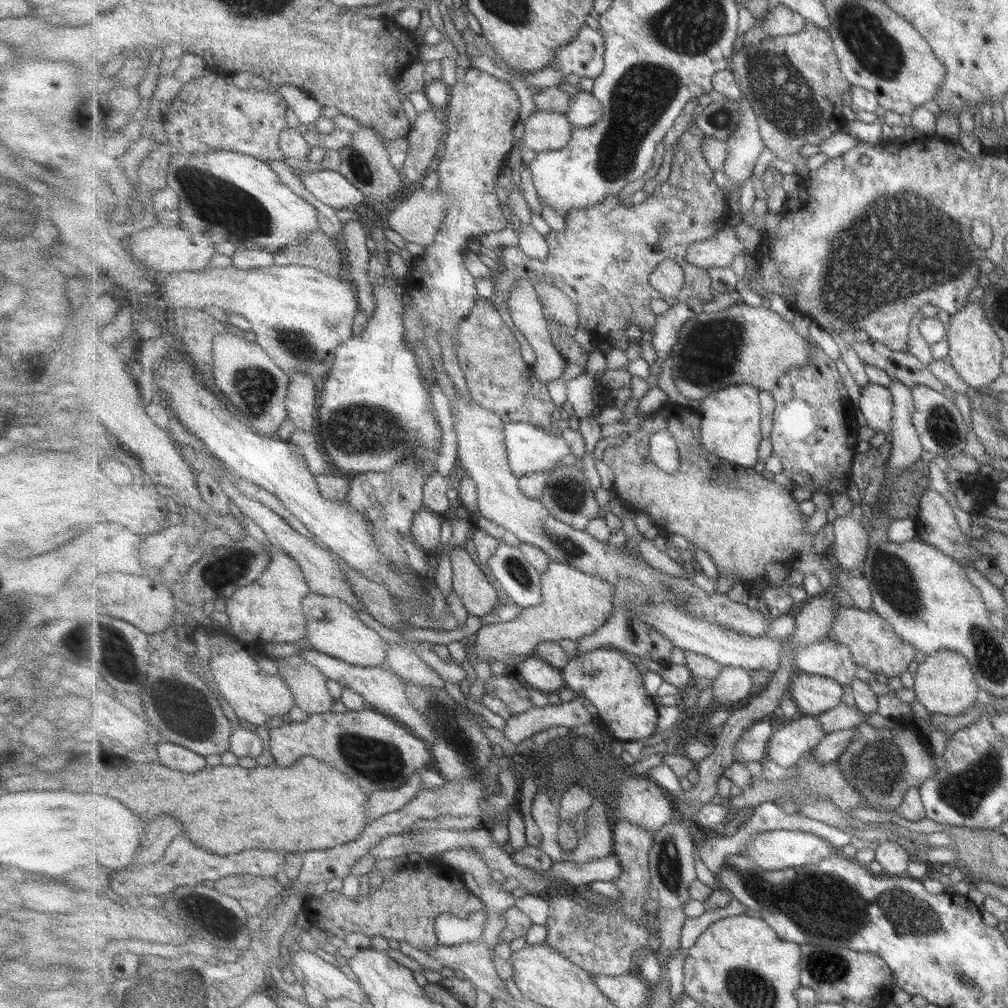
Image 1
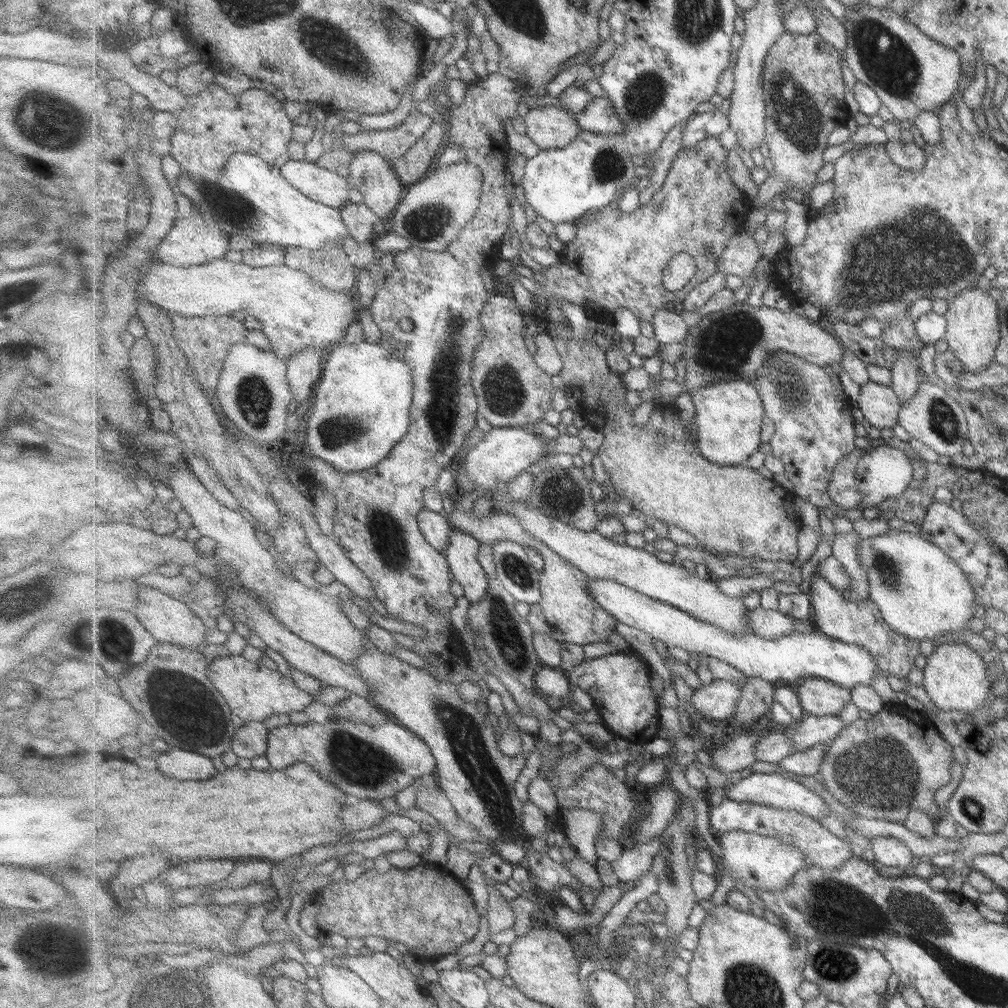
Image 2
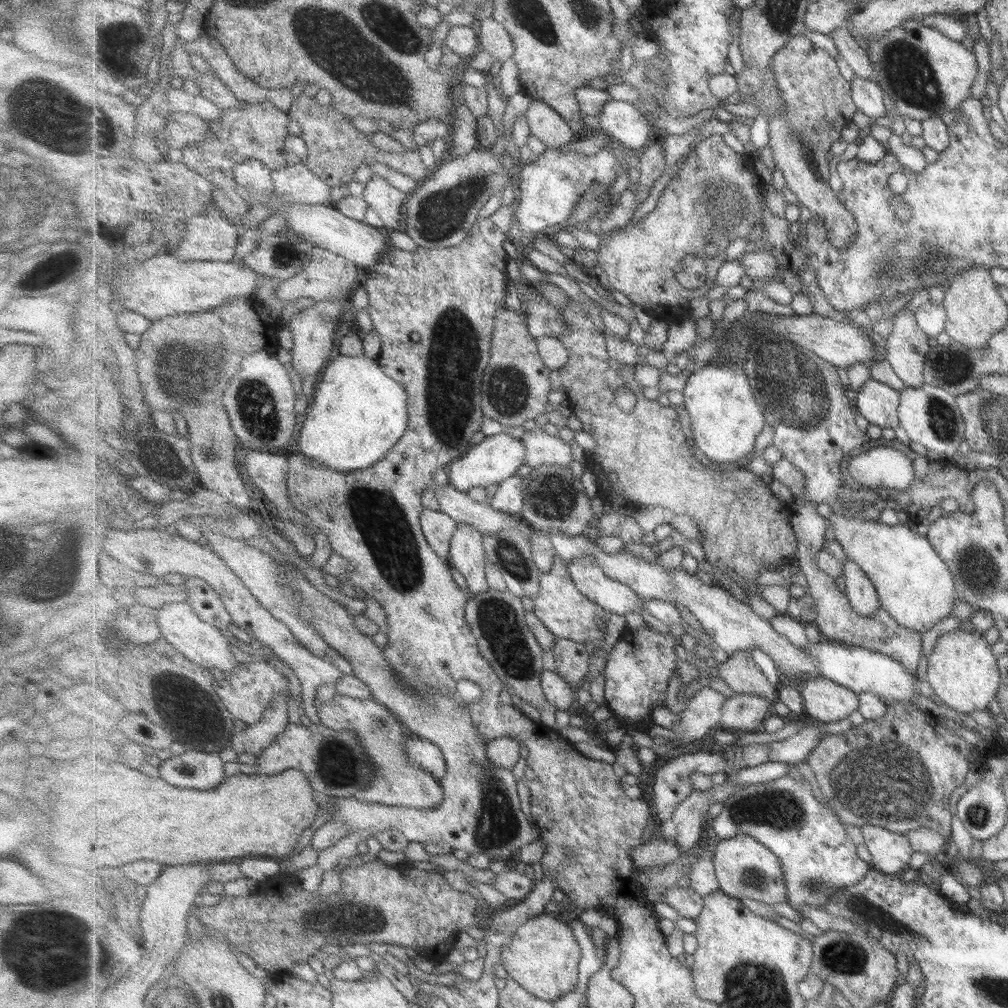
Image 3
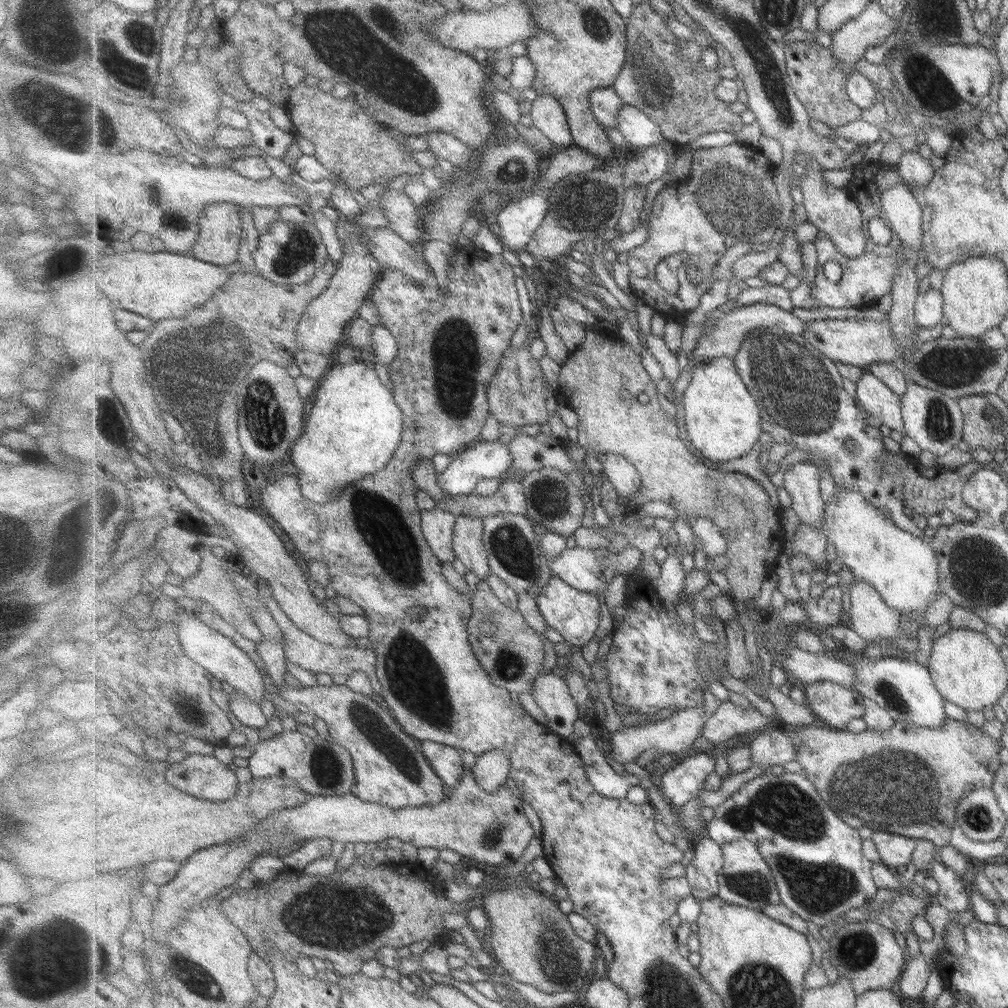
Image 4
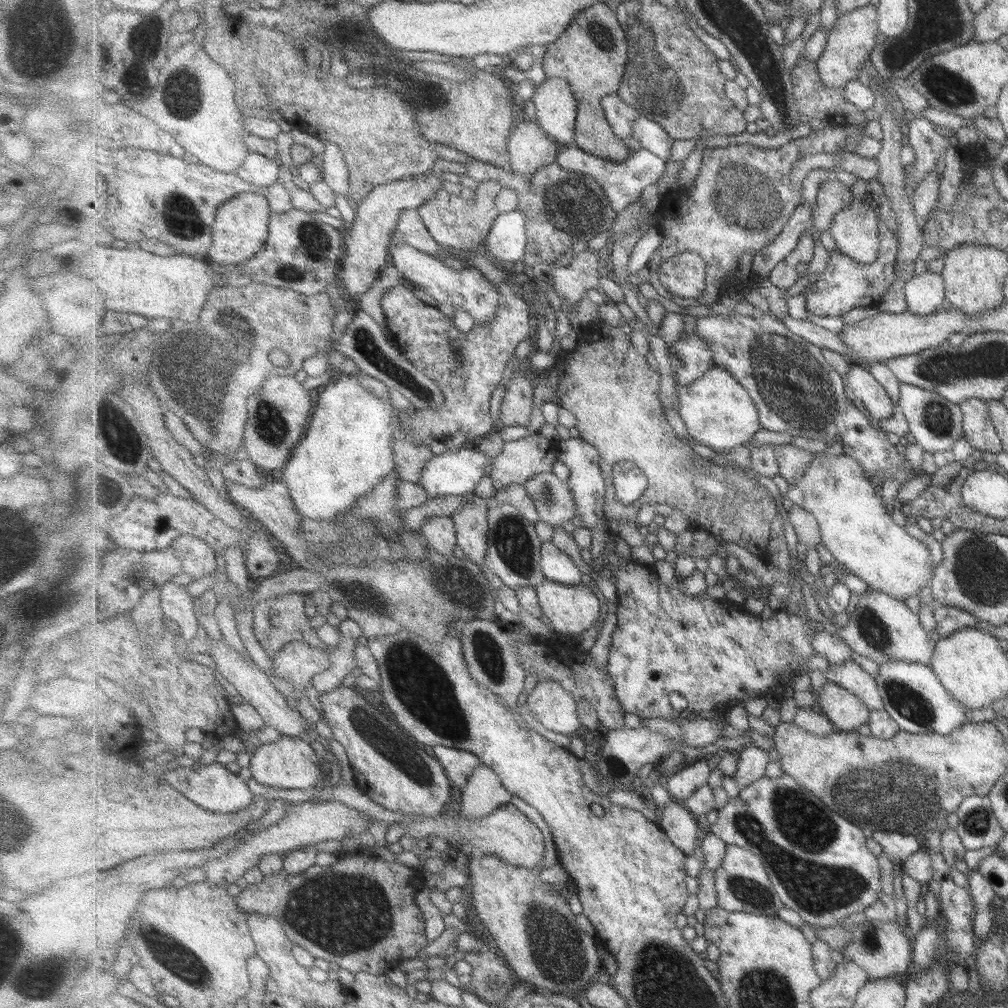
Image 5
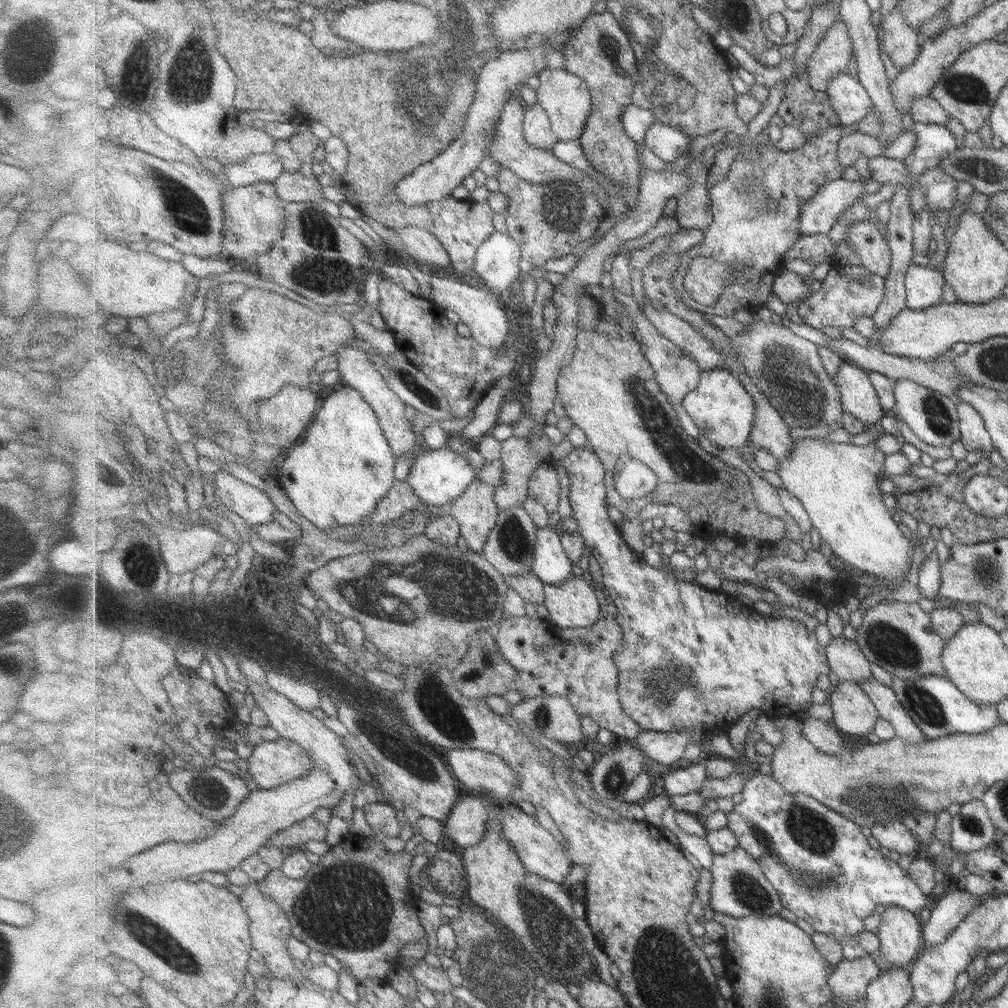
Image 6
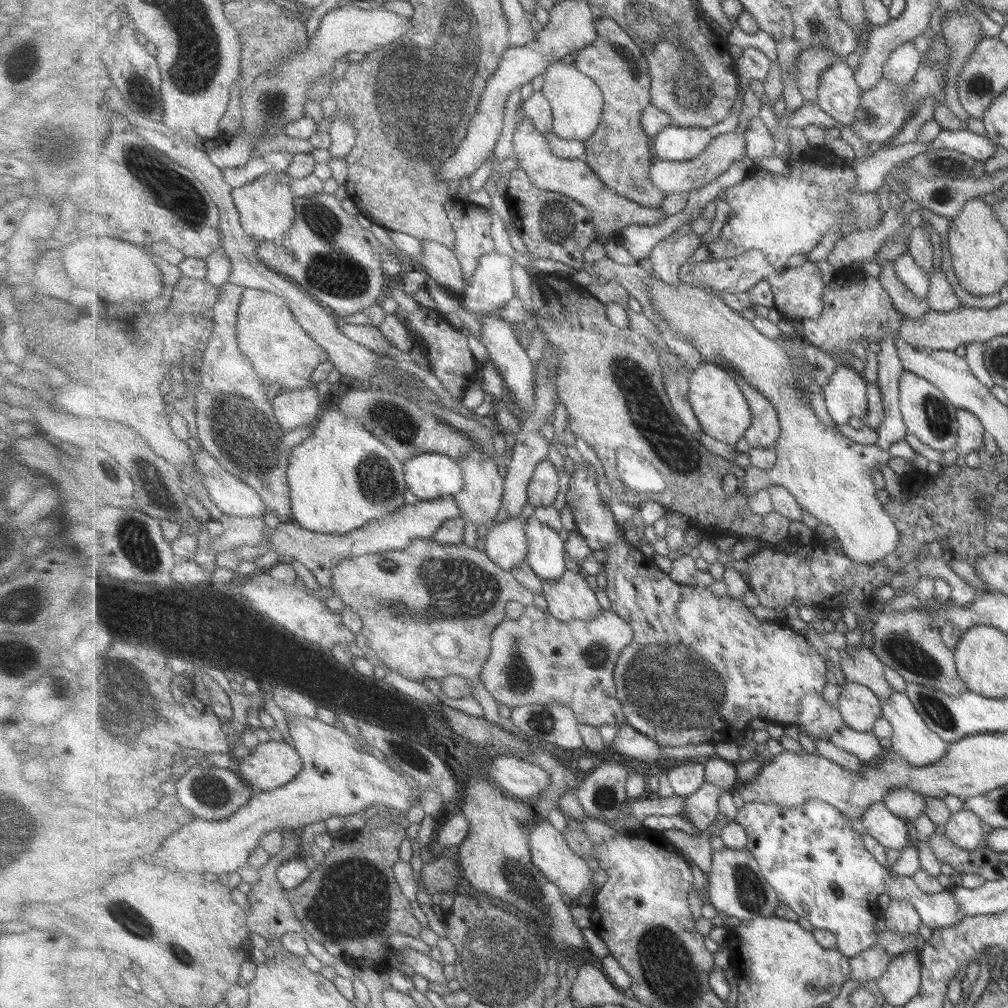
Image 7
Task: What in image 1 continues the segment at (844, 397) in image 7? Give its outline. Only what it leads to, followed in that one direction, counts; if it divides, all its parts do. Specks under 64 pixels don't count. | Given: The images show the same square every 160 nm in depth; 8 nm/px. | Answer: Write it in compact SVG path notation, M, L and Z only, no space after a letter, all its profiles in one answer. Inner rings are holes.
M869 383L861 388L859 411L875 433L890 433L894 425L894 398L883 385Z

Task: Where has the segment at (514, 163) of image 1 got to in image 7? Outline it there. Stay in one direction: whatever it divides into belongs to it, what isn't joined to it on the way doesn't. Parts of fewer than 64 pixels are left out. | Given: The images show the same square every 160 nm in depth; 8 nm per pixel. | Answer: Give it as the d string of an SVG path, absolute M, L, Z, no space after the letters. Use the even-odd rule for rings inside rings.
M557 61L549 65L538 86L552 104L554 114L552 130L559 138L581 140L585 144L598 132L606 100L594 78L583 74L574 64Z

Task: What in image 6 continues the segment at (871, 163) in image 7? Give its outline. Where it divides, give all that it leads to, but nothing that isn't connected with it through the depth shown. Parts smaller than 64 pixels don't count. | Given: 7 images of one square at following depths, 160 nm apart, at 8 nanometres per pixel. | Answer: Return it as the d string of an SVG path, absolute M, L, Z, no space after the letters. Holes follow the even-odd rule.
M861 178L854 182L838 179L823 185L801 209L799 231L803 235L830 234L831 227L837 224L843 213L867 193L865 181Z

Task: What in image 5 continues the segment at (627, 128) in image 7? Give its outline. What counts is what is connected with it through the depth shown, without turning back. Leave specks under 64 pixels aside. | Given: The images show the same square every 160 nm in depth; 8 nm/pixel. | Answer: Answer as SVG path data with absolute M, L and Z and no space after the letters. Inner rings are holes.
M598 2L580 12L570 28L566 30L555 42L545 46L546 51L541 64L545 70L546 78L564 78L571 83L572 89L578 98L578 120L576 125L576 140L574 145L592 156L603 158L613 163L623 163L630 158L633 149L627 148L625 142L614 134L602 100L610 94L618 94L622 85L622 78L626 74L626 68L630 60L629 42L626 30L618 21L616 11L609 8L607 2Z

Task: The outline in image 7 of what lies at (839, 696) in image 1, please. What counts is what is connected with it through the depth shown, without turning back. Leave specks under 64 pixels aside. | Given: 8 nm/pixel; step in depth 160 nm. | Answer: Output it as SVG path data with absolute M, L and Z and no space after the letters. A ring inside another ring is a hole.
M846 681L842 685L841 699L837 706L853 730L871 732L875 723L884 717L879 696L857 682Z

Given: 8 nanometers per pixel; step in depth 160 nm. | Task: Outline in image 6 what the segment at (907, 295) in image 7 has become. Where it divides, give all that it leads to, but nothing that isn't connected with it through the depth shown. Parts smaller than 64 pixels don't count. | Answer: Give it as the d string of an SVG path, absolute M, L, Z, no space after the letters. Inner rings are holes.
M859 221L847 227L847 243L849 243L862 258L862 265L872 274L887 279L891 273L892 252L883 227L878 222Z

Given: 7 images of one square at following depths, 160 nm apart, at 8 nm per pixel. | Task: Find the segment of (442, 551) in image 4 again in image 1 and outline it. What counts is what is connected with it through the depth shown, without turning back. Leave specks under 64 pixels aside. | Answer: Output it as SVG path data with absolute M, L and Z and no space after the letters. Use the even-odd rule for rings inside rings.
M421 509L414 516L413 540L426 551L437 551L441 544L441 524L443 520L434 511Z

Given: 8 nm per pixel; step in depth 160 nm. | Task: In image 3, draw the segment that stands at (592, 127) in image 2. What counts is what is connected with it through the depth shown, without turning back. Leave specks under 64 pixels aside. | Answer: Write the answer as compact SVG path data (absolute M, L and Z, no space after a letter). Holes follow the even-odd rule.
M611 99L597 118L603 133L616 139L626 151L643 151L652 142L652 124L634 104Z

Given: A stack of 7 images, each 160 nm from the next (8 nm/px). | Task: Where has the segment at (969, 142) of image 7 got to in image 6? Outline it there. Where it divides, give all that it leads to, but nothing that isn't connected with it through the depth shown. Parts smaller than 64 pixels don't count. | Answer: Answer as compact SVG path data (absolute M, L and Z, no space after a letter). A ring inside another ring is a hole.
M909 123L917 134L917 147L905 159L909 170L909 178L917 182L921 174L936 168L959 149L957 138L949 132L949 128L939 124Z

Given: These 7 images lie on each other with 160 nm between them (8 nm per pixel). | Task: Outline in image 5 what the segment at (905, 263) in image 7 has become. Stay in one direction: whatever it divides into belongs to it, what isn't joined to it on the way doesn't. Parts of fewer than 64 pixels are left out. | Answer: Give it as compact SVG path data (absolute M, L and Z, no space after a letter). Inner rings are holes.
M926 271L913 275L904 288L908 311L918 315L935 314L946 306L946 284L942 274Z

